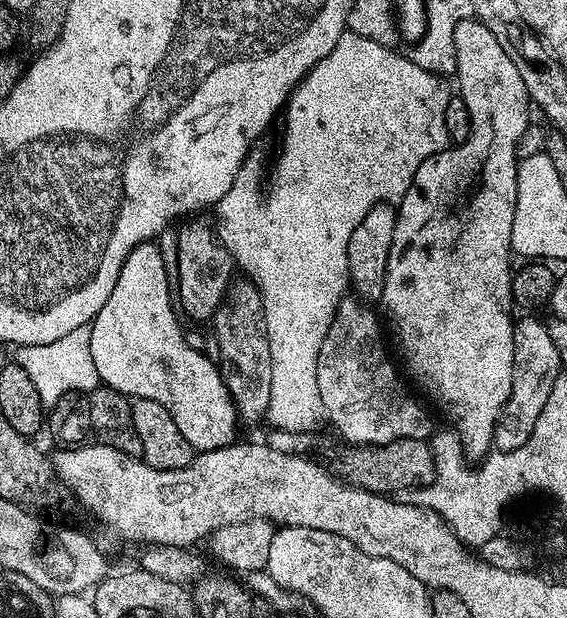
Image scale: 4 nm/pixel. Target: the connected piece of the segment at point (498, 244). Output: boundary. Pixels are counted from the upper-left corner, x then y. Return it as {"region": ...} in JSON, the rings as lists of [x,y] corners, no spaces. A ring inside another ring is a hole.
{"region":[[[469,16],[463,18],[458,24],[458,28],[454,28],[454,52],[456,53],[456,72],[454,75],[454,81],[460,85],[458,90],[458,96],[466,104],[466,112],[470,112],[470,136],[466,136],[464,142],[457,142],[449,145],[443,150],[439,150],[436,154],[430,155],[424,163],[418,168],[418,172],[414,172],[414,180],[410,184],[410,188],[406,188],[406,196],[402,196],[402,200],[396,206],[396,223],[394,224],[394,240],[390,244],[390,256],[388,257],[388,263],[386,264],[386,276],[384,277],[384,287],[380,293],[378,299],[378,305],[384,309],[382,312],[383,321],[392,329],[392,334],[396,337],[396,342],[400,345],[400,354],[404,357],[404,362],[408,365],[408,370],[412,373],[412,378],[433,398],[434,401],[440,405],[440,410],[449,418],[451,429],[455,430],[460,445],[469,455],[470,453],[476,457],[476,460],[483,459],[485,455],[493,449],[494,443],[492,441],[492,433],[496,427],[497,416],[500,414],[500,409],[506,404],[506,400],[510,396],[510,388],[512,387],[512,377],[514,376],[514,303],[512,301],[512,271],[514,269],[513,263],[508,263],[508,258],[512,254],[512,228],[514,226],[514,212],[516,211],[516,167],[518,165],[518,157],[516,158],[516,149],[520,146],[520,141],[524,138],[524,129],[528,126],[528,106],[530,110],[530,99],[526,92],[526,84],[522,84],[522,76],[518,76],[518,68],[514,68],[514,60],[510,60],[510,56],[506,56],[506,51],[502,48],[502,44],[498,44],[498,36],[494,36],[494,32],[490,32],[490,28],[486,28],[486,24],[482,24],[479,18],[475,16]]]}

